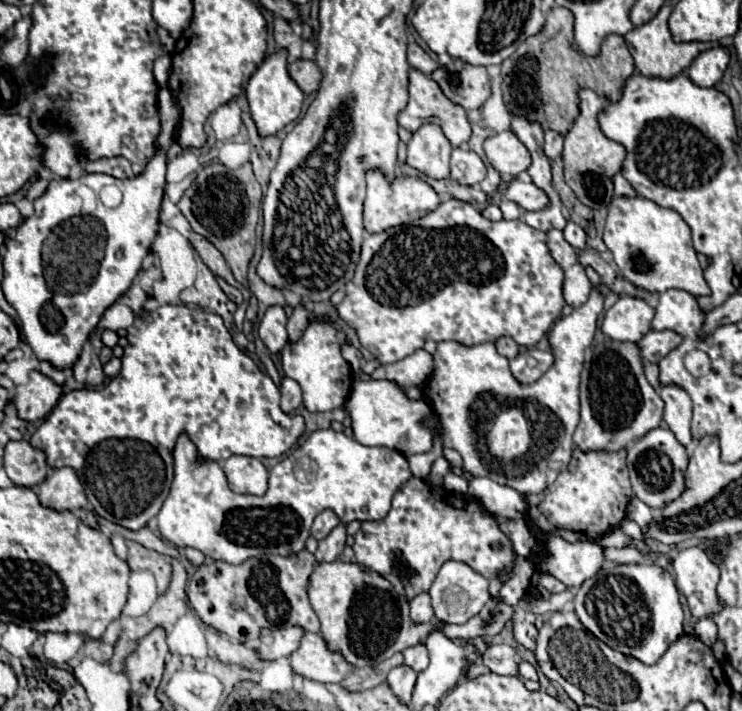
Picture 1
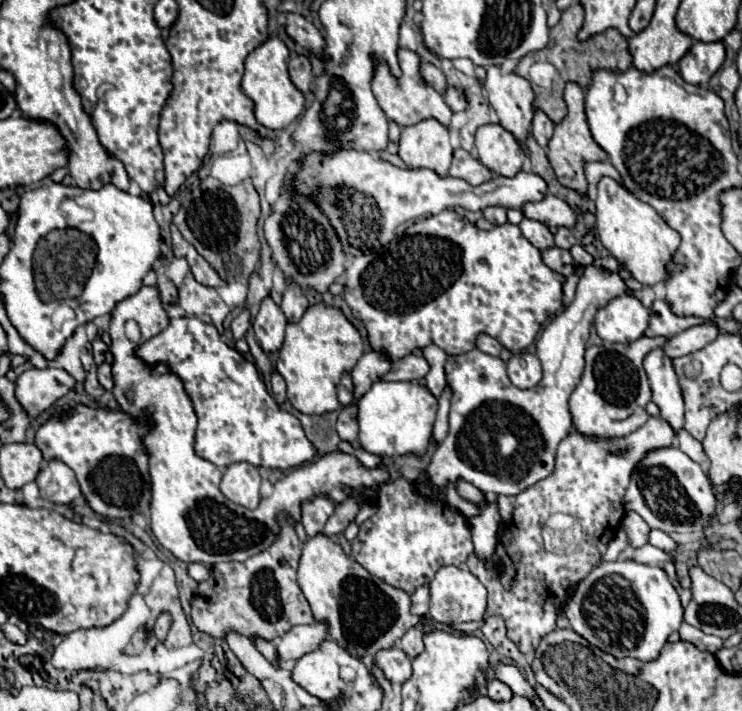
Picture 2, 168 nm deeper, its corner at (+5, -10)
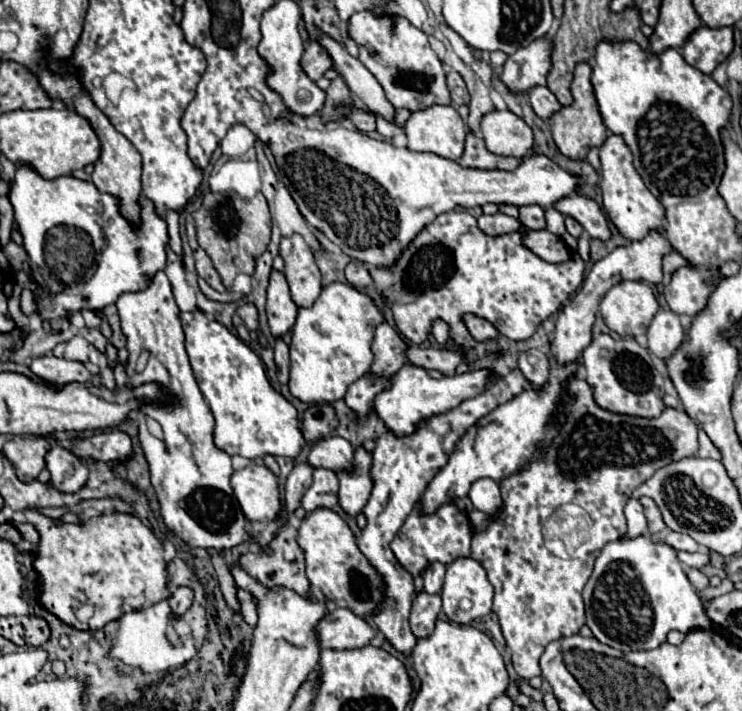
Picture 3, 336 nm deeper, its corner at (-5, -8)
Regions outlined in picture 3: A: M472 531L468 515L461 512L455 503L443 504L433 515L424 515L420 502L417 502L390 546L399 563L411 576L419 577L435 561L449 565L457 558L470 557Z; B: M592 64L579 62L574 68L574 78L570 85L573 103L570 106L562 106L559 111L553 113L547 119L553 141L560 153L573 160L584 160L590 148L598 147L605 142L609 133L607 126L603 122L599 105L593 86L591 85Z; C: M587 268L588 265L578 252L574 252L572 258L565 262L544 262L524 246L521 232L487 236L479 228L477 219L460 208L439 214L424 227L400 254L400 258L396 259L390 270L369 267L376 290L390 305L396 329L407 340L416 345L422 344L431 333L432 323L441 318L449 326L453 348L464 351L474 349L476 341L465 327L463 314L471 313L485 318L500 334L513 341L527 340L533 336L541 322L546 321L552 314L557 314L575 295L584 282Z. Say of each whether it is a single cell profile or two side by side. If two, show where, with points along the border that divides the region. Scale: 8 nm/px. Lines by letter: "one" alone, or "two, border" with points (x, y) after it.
A: one
B: one
C: one

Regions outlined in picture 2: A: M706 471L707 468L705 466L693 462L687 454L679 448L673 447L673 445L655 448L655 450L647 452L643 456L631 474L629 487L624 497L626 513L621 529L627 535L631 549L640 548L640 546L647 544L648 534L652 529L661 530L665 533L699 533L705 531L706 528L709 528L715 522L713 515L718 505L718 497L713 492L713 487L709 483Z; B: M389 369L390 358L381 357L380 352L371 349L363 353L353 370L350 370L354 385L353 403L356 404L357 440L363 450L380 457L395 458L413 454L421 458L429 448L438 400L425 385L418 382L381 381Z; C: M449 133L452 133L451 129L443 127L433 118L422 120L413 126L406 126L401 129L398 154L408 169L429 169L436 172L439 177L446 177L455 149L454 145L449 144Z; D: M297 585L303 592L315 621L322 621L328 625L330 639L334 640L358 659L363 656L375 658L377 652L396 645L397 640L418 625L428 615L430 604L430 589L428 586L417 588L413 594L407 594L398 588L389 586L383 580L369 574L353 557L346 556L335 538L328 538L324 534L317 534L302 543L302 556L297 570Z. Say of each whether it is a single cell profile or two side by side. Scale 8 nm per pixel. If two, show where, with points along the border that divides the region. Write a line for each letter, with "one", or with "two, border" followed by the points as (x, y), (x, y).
A: two, border (626, 511), (634, 511), (651, 529)
B: two, border (380, 381), (375, 381), (367, 391), (354, 399)
C: one
D: two, border (410, 594), (409, 610), (421, 619)

